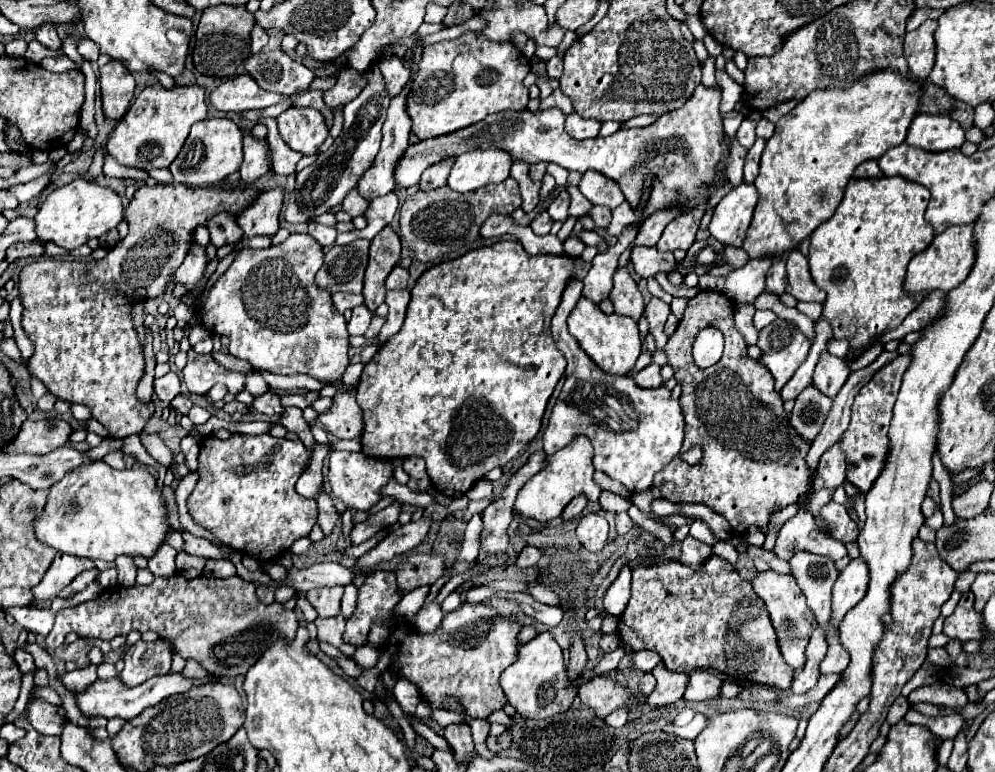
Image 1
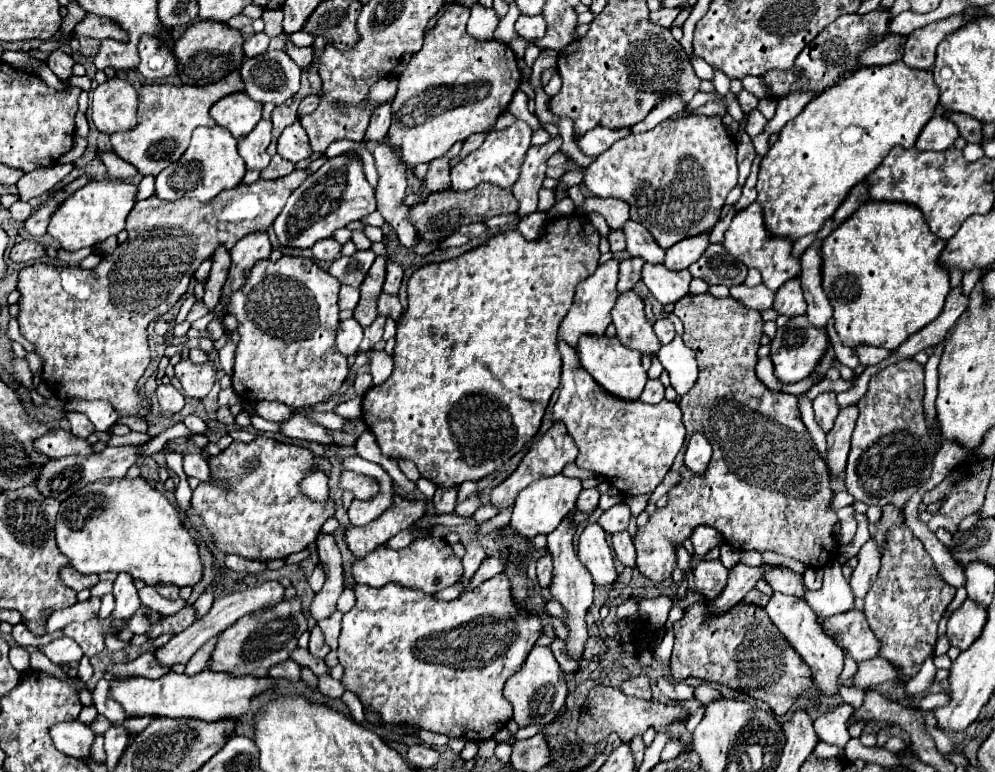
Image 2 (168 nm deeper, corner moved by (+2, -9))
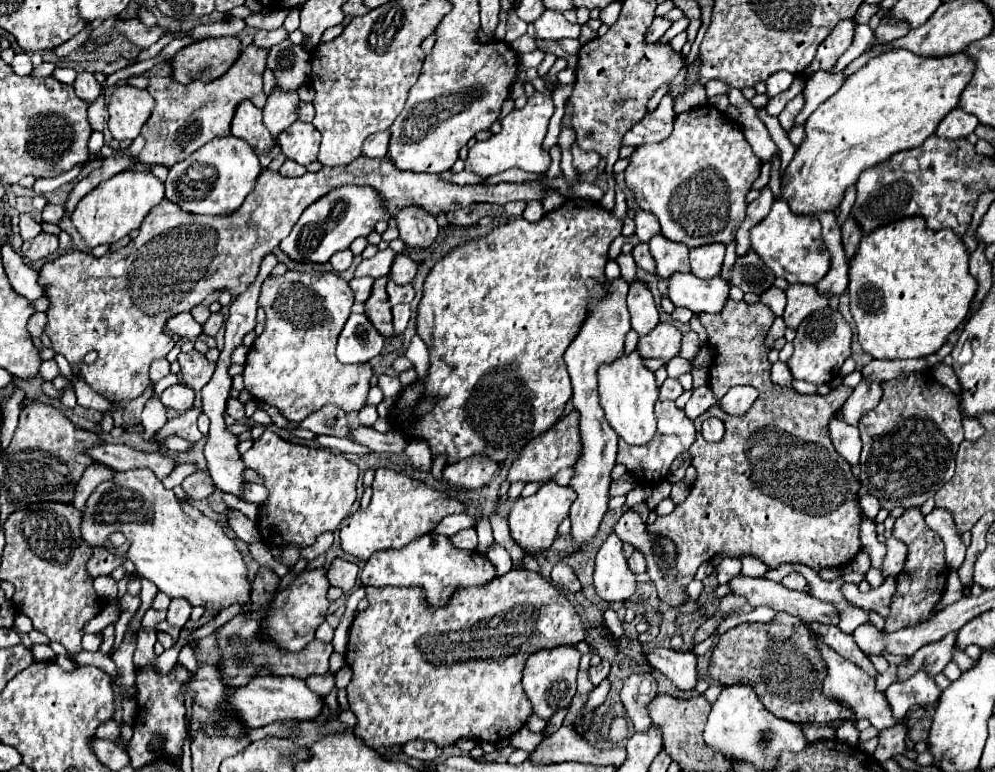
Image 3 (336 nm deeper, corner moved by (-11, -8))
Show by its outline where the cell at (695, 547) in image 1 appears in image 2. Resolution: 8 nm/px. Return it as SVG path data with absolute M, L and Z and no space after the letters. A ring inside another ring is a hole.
M700 560L692 574L698 592L710 600L720 596L728 578L728 570L720 560Z

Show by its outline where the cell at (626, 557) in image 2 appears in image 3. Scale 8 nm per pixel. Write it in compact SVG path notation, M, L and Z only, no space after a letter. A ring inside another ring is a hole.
M635 551L631 557L629 557L629 561L627 561L627 565L629 565L629 569L631 569L631 573L645 573L647 571L647 567L645 567L645 559L643 559L643 555L639 555L639 551Z

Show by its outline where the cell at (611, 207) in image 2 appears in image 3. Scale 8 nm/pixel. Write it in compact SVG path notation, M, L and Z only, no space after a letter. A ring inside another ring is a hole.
M639 209L637 215L635 215L635 225L637 225L635 235L637 235L643 243L649 243L649 239L651 239L653 235L659 235L659 233L661 233L661 227L659 227L655 215L649 215L647 211L641 211L641 209Z

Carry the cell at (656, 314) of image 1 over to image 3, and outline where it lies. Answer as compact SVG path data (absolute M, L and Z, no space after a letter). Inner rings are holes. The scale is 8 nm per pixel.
M693 331L685 333L685 335L683 335L683 341L681 341L681 357L689 359L689 361L693 361L693 359L697 357L699 349L701 349L699 337L697 337Z

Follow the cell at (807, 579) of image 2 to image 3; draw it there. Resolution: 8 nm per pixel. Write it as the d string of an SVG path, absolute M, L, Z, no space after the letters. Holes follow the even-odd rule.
M889 577L889 579L885 579L885 583L883 583L881 587L871 589L871 591L867 591L867 593L861 593L861 591L857 589L857 585L853 585L853 583L843 583L841 593L843 593L843 597L845 597L849 603L861 607L863 611L867 611L867 613L869 613L869 611L875 611L875 613L879 613L883 619L887 619L889 607L891 607L891 601L893 601L895 587L897 587L897 577Z

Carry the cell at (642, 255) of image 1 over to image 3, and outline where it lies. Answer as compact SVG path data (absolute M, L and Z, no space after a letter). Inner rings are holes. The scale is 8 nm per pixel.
M675 273L669 277L669 299L675 307L699 313L721 313L729 299L729 283L721 277L699 279L693 273Z

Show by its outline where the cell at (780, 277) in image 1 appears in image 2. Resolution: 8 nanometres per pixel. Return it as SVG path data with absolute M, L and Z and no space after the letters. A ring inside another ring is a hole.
M752 202L748 208L734 214L728 230L724 232L724 248L736 256L736 260L744 262L748 268L758 268L762 274L764 286L776 292L786 280L800 274L800 260L790 254L792 242L784 238L772 238L764 228L764 216L758 202Z

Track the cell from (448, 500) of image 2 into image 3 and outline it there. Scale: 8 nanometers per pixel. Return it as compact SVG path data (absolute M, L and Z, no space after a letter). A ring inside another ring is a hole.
M481 455L473 459L463 459L461 463L447 465L443 469L443 479L451 485L465 487L465 489L479 489L491 481L499 463L491 459L481 459Z

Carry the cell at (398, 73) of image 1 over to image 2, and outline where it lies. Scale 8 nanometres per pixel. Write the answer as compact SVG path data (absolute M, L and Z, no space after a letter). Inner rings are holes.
M382 102L372 112L372 120L368 124L368 130L366 130L364 140L368 140L368 142L380 142L380 140L384 140L384 136L388 134L388 128L390 128L390 120L392 120L390 108L392 108L390 102Z

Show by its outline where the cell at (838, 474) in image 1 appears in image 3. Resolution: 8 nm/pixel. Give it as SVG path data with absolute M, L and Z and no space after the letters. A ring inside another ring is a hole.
M863 379L851 393L851 397L845 401L841 415L847 423L857 425L857 421L861 419L863 413L867 413L869 409L877 407L879 401L883 397L883 389L881 389L881 381L867 381Z

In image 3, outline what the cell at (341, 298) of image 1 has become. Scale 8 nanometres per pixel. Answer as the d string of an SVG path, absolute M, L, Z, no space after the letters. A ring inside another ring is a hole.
M361 277L361 279L351 279L349 281L349 285L351 285L351 289L353 289L353 293L355 293L355 301L359 301L359 303L365 303L367 299L369 299L369 295L371 295L371 287L373 287L373 277Z

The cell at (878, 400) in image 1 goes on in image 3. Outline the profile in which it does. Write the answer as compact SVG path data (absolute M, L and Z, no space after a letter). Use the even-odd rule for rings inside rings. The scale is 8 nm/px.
M931 373L883 381L881 403L857 425L863 441L859 463L863 491L877 497L887 511L923 505L955 473L955 453L963 441L961 419L957 395L937 383Z

